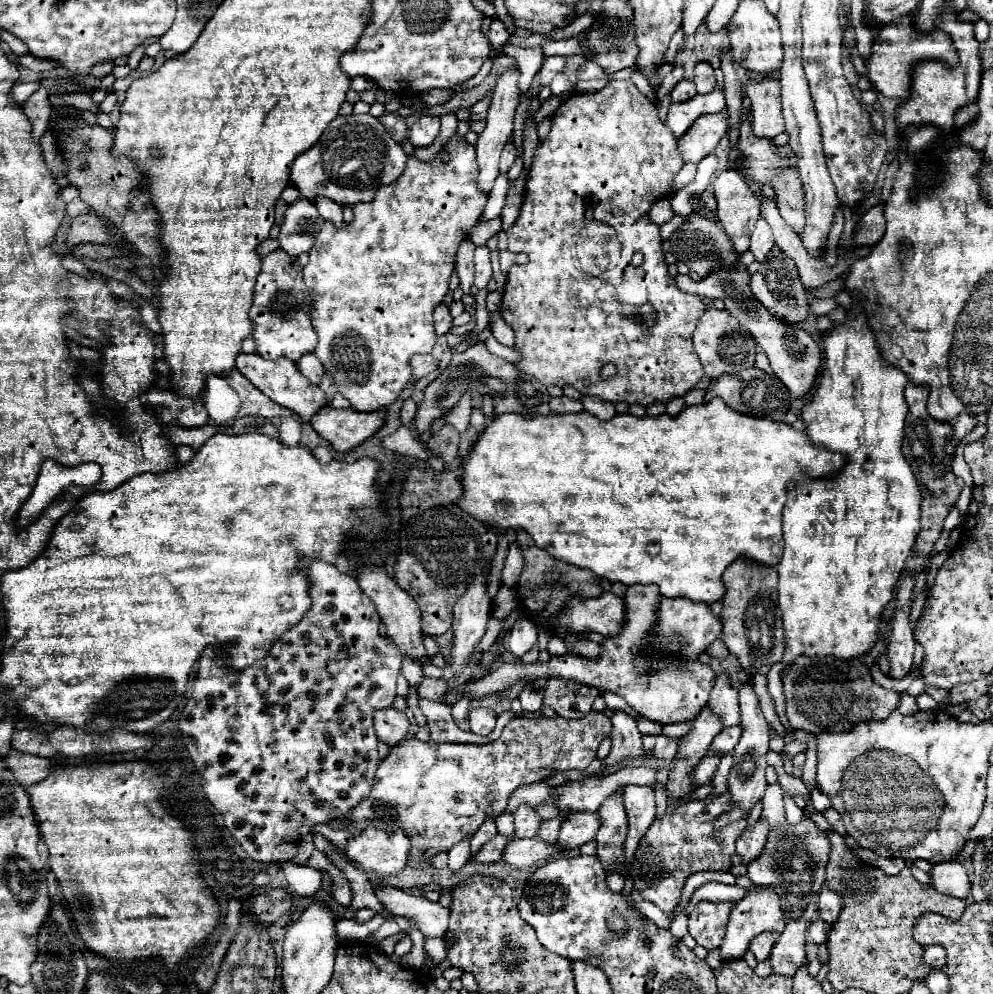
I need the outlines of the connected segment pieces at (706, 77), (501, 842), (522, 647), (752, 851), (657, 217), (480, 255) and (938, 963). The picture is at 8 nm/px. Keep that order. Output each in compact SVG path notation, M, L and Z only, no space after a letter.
M697 64L695 66L695 76L693 82L697 86L697 94L707 94L715 88L715 70L711 68L711 64Z
M497 834L491 842L487 842L487 844L481 848L479 854L475 854L471 860L485 862L485 864L499 862L501 856L503 856L503 852L505 852L505 848L507 848L507 844L513 842L513 840L515 840L515 836L501 836L501 834Z
M517 620L517 624L513 626L513 630L511 630L509 638L507 638L509 650L515 656L521 658L535 644L537 644L537 628L533 624L529 624L529 620Z
M759 820L753 828L745 828L741 832L741 836L737 838L737 854L743 856L745 864L755 860L761 854L767 842L767 832L769 832L769 826L763 820Z
M669 198L657 200L657 202L653 204L653 208L651 208L651 220L653 220L655 224L665 224L665 222L669 222L673 216L675 216L675 212L673 212L673 208L671 208L671 204L669 204Z
M479 246L475 248L475 280L473 284L481 290L487 288L487 282L491 278L491 262L489 262L489 248Z
M927 946L925 954L923 954L923 962L927 966L931 966L931 968L943 968L945 962L947 962L945 948L941 948L941 946Z

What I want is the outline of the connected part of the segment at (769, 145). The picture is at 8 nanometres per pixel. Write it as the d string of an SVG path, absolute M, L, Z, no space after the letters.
M747 122L741 126L739 152L741 152L741 160L745 160L745 170L741 168L741 164L739 164L737 170L743 172L747 178L751 178L755 184L759 184L759 186L769 184L773 188L775 204L777 204L777 210L779 210L781 218L795 230L797 236L801 236L801 232L805 228L805 188L801 184L801 176L789 164L789 158L779 154L779 146L775 146L773 140L757 138L753 134L751 124L747 124Z

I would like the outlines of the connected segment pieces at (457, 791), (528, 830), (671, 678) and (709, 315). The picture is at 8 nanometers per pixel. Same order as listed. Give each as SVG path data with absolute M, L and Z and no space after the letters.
M589 712L585 718L581 720L567 720L567 718L561 718L561 716L555 716L555 718L545 718L545 716L515 716L507 722L507 726L503 728L501 732L501 738L495 740L495 742L489 742L489 744L457 744L457 742L435 742L435 740L429 740L429 742L419 742L415 738L409 738L405 740L403 744L391 748L389 756L379 764L377 768L377 776L375 776L375 784L373 784L373 790L371 790L371 796L367 800L363 800L357 808L351 810L351 816L359 822L359 828L367 828L367 826L375 826L375 828L381 828L385 832L395 832L395 830L403 830L411 842L413 842L413 848L425 852L427 850L427 858L423 858L427 864L429 860L439 854L439 852L449 852L455 844L463 842L463 840L471 840L473 834L479 830L479 826L485 822L485 820L497 820L503 812L505 812L505 804L509 800L509 796L513 796L513 792L521 786L521 784L535 784L535 782L541 782L545 778L549 778L553 772L563 772L563 770L585 770L593 760L595 760L595 752L597 752L597 746L603 738L607 738L611 734L611 720L607 714L603 712Z
M521 804L521 808L515 808L515 836L517 838L533 838L537 834L537 828L541 826L541 818L537 816L533 806Z
M635 584L627 590L625 602L627 602L627 616L625 616L625 630L615 638L603 640L603 652L597 660L585 660L577 654L565 654L565 656L551 656L547 664L533 662L533 664L501 664L499 668L493 668L483 680L461 686L447 694L447 704L455 704L459 692L467 690L471 698L481 698L487 694L501 692L503 688L509 688L521 680L521 676L543 676L543 674L557 674L563 678L573 678L579 682L585 682L589 686L599 688L601 692L613 692L625 698L625 702L639 712L641 716L659 722L659 724L673 724L673 722L689 722L695 720L695 716L703 710L703 706L709 700L709 692L715 686L715 672L711 666L701 664L699 660L693 662L681 662L681 660L663 660L661 670L655 670L651 674L639 676L635 672L635 650L641 646L641 642L647 640L649 630L655 628L655 616L657 616L657 600L659 600L659 588L657 586L641 586Z
M709 308L697 324L697 330L693 334L693 344L695 344L695 352L699 354L701 364L705 368L705 374L711 380L719 378L725 372L739 374L741 370L755 366L755 348L757 348L757 344L755 344L753 336L749 336L749 332L741 330L737 318L727 314L727 310Z

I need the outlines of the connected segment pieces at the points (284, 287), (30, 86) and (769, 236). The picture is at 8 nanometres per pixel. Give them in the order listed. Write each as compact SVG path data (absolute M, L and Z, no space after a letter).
M275 250L263 258L249 318L253 320L253 340L257 344L255 352L263 358L275 360L285 356L297 362L303 354L311 354L315 350L317 334L311 326L309 292L303 284L303 268L297 258L289 256L285 250Z
M27 82L27 84L15 84L15 88L13 88L13 92L11 92L11 98L15 100L15 102L19 102L19 104L23 104L33 92L37 92L41 88L41 84L39 82Z
M760 215L755 229L750 237L749 250L753 253L755 260L762 262L773 248L775 240L769 224Z

